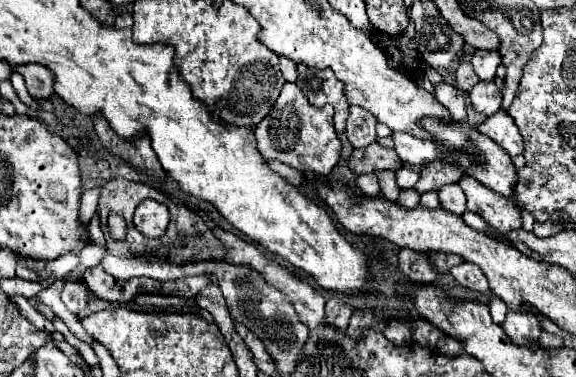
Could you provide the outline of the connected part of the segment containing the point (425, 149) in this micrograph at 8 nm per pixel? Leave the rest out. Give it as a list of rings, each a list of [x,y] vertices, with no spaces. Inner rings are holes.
[[[394,133],[392,135],[394,143],[396,143],[396,153],[398,157],[408,163],[408,165],[422,165],[428,161],[440,161],[440,149],[436,147],[434,141],[426,141],[426,139],[418,139],[412,137],[410,133]]]

